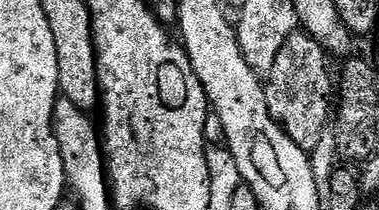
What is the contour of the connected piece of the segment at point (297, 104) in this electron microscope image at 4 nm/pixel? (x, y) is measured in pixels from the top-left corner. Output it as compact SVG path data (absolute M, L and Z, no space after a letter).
M294 38L282 45L281 52L267 68L269 80L264 80L263 83L271 117L285 130L285 135L291 137L291 141L295 141L295 145L299 145L307 153L311 153L323 142L323 132L331 115L329 71L320 54L324 55L308 38Z

